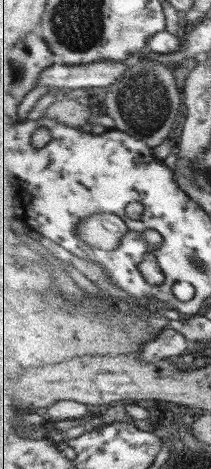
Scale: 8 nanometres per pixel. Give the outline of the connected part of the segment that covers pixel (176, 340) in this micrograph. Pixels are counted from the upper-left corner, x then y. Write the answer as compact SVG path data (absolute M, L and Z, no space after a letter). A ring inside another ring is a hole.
M168 327L153 342L144 345L142 359L146 359L148 363L162 359L175 359L183 353L186 347L188 347L186 334Z

